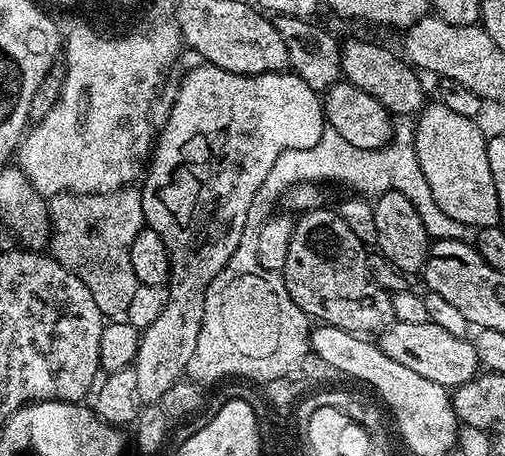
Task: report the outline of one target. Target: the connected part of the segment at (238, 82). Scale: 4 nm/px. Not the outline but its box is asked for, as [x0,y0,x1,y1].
[135,63,326,399]

